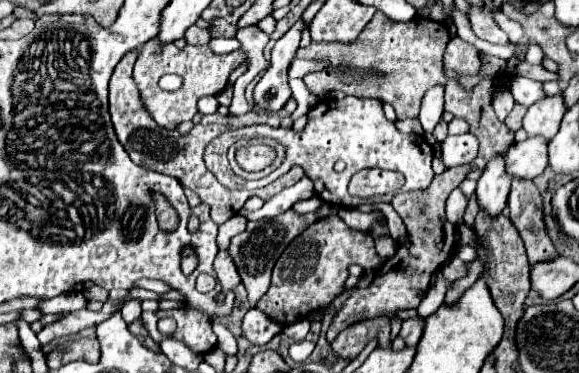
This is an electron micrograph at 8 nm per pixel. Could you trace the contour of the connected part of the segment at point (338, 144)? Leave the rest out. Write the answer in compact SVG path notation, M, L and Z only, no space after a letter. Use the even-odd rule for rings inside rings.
M345 97L345 99L327 99L319 101L309 113L309 121L303 133L295 133L293 129L271 128L268 125L251 125L243 127L237 131L229 131L219 135L207 149L205 149L205 165L207 169L219 179L221 185L229 189L249 189L249 181L237 177L233 169L229 167L227 159L227 149L239 141L239 139L262 138L264 135L277 139L285 147L285 163L281 163L279 169L275 169L271 175L253 181L251 189L255 187L265 187L267 183L275 181L277 177L285 175L293 165L301 165L307 175L315 183L315 193L319 199L325 199L333 205L339 207L355 207L359 203L365 203L365 199L351 197L347 191L349 179L353 173L359 169L369 169L369 167L379 167L379 169L391 169L399 171L405 175L405 185L401 191L413 191L413 189L427 189L431 179L433 179L433 169L431 169L431 159L433 159L433 149L419 135L403 135L395 129L395 123L387 121L383 113L383 101L377 99L359 99L359 97ZM335 161L345 161L347 167L343 173L335 173L333 165Z

